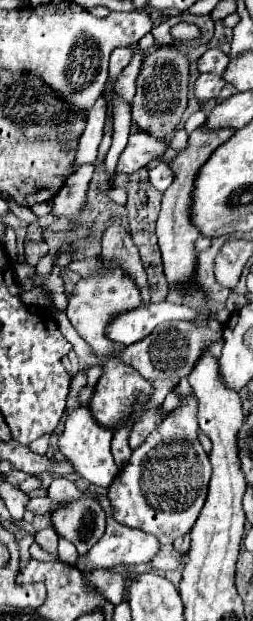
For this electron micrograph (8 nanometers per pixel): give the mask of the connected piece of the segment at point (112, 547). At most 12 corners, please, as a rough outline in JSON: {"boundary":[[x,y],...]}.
{"boundary":[[106,494],[106,532],[76,566],[110,570],[150,562],[156,536],[114,522]]}

